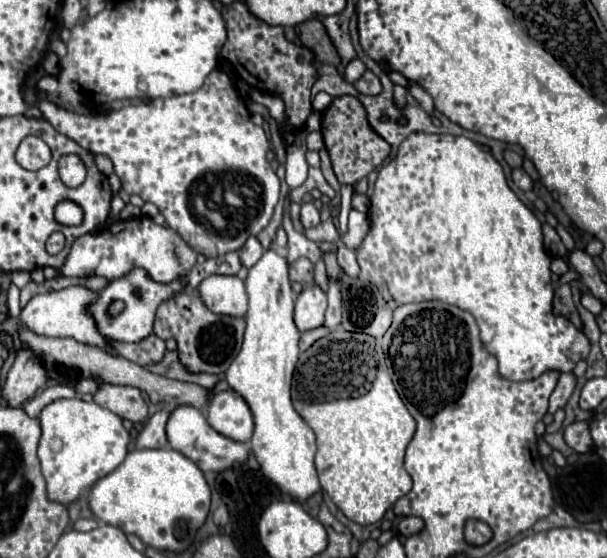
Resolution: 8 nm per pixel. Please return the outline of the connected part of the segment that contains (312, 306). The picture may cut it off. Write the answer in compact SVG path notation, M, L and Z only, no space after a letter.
M316 284L304 286L304 290L296 298L296 308L294 308L294 322L298 330L306 332L322 326L324 312L326 312L326 292Z

